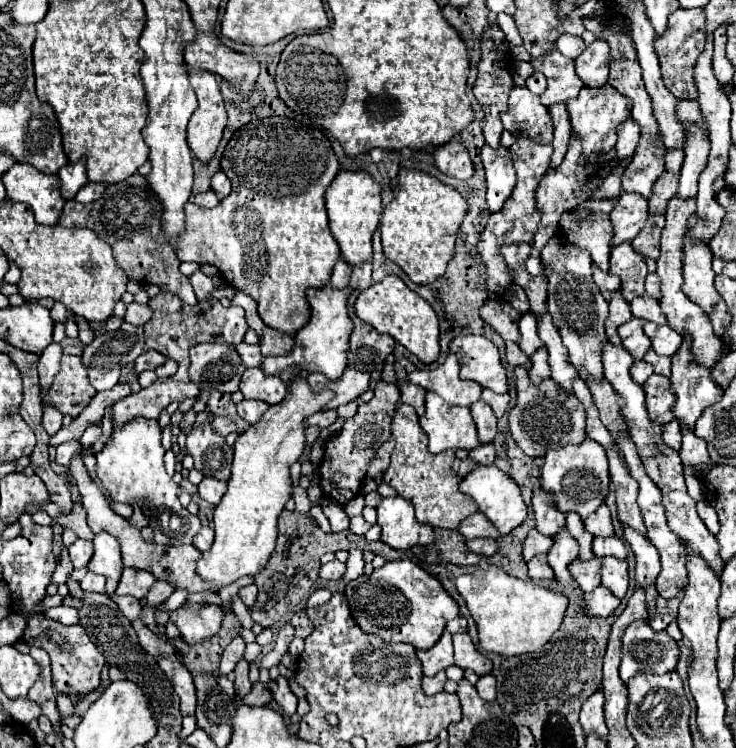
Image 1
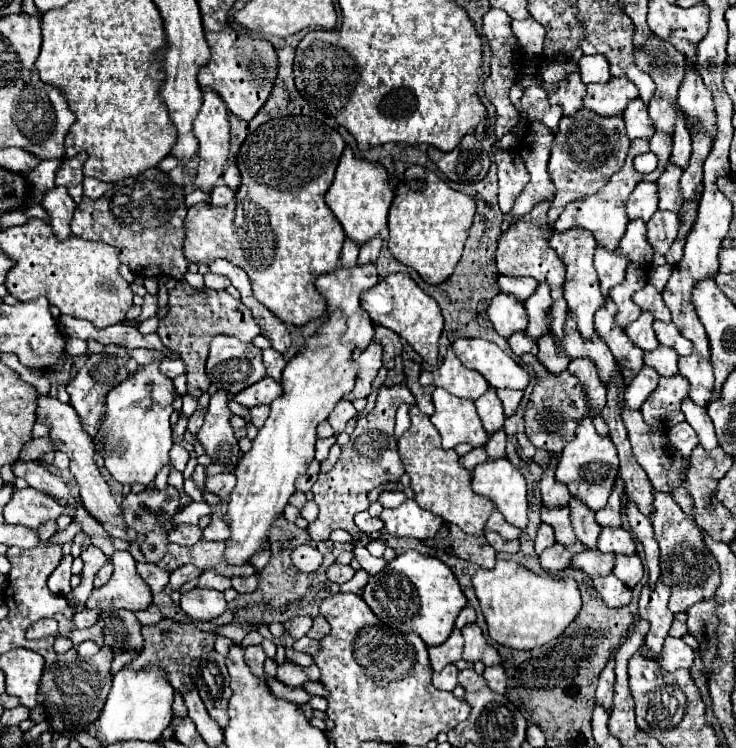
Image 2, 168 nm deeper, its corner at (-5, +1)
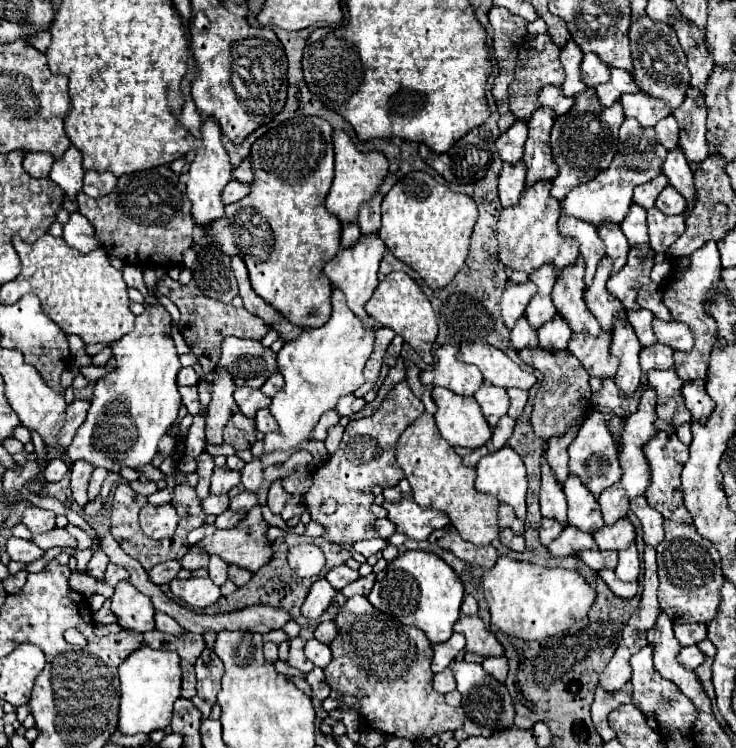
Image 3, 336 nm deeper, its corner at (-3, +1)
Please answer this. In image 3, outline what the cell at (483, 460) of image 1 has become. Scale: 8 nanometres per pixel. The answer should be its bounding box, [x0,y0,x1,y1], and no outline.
[491,414,515,450]

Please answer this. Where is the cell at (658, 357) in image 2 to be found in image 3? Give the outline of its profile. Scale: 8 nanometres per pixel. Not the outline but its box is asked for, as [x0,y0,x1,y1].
[641,342,673,374]

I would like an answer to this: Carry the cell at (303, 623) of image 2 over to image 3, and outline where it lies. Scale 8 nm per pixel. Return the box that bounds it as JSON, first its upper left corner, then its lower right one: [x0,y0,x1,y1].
[301,580,337,620]

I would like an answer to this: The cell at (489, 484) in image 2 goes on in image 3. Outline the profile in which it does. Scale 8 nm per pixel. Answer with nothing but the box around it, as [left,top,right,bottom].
[475,446,527,520]

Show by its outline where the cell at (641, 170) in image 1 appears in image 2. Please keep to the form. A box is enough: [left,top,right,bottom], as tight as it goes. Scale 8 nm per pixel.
[635,36,685,136]

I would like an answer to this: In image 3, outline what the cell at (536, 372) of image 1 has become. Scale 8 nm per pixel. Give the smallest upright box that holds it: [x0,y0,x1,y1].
[537,314,571,352]

